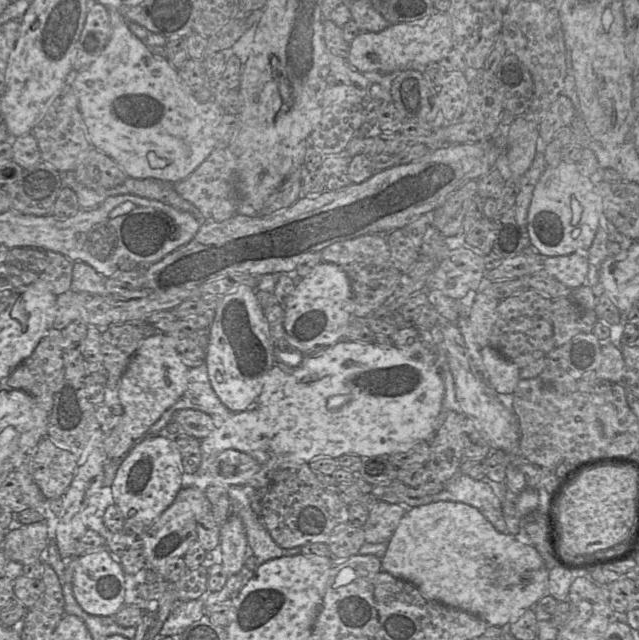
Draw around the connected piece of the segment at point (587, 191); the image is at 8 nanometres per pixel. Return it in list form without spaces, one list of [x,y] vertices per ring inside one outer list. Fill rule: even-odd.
[[[561,161],[555,167],[547,167],[537,182],[528,210],[527,229],[532,247],[542,256],[552,257],[575,252],[586,253],[599,227],[602,203],[596,188],[595,178],[583,175],[577,163]]]

